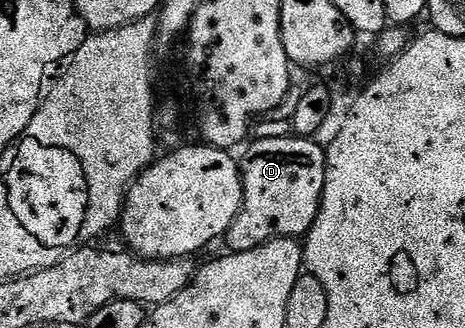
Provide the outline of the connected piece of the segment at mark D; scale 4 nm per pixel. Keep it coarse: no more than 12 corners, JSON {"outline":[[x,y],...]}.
{"outline":[[316,139],[253,140],[233,253],[303,238],[328,166]]}

